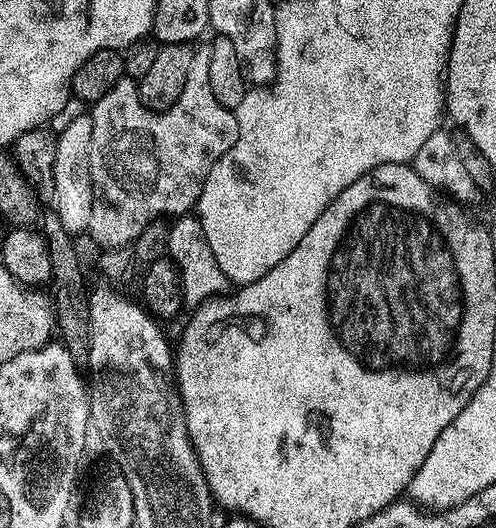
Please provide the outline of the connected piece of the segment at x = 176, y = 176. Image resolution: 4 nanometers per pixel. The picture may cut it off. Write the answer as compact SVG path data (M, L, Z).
M202 44L202 46L199 46L195 47L192 56L192 74L186 80L186 88L182 92L180 99L170 109L163 112L153 112L145 108L140 99L137 79L127 76L120 78L118 84L114 84L114 88L110 88L110 92L106 92L106 96L102 96L102 100L91 103L90 113L94 124L94 132L90 136L90 180L94 188L94 204L90 208L90 224L88 225L87 233L89 235L92 234L93 240L104 250L117 250L119 246L130 244L148 227L148 223L168 216L164 214L177 216L189 213L195 207L197 200L200 199L202 184L206 180L210 168L214 168L216 161L222 156L226 156L226 152L230 152L238 140L238 120L235 113L225 108L222 104L218 104L218 99L214 96L214 92L210 92L210 64L208 63L210 60L210 45Z

